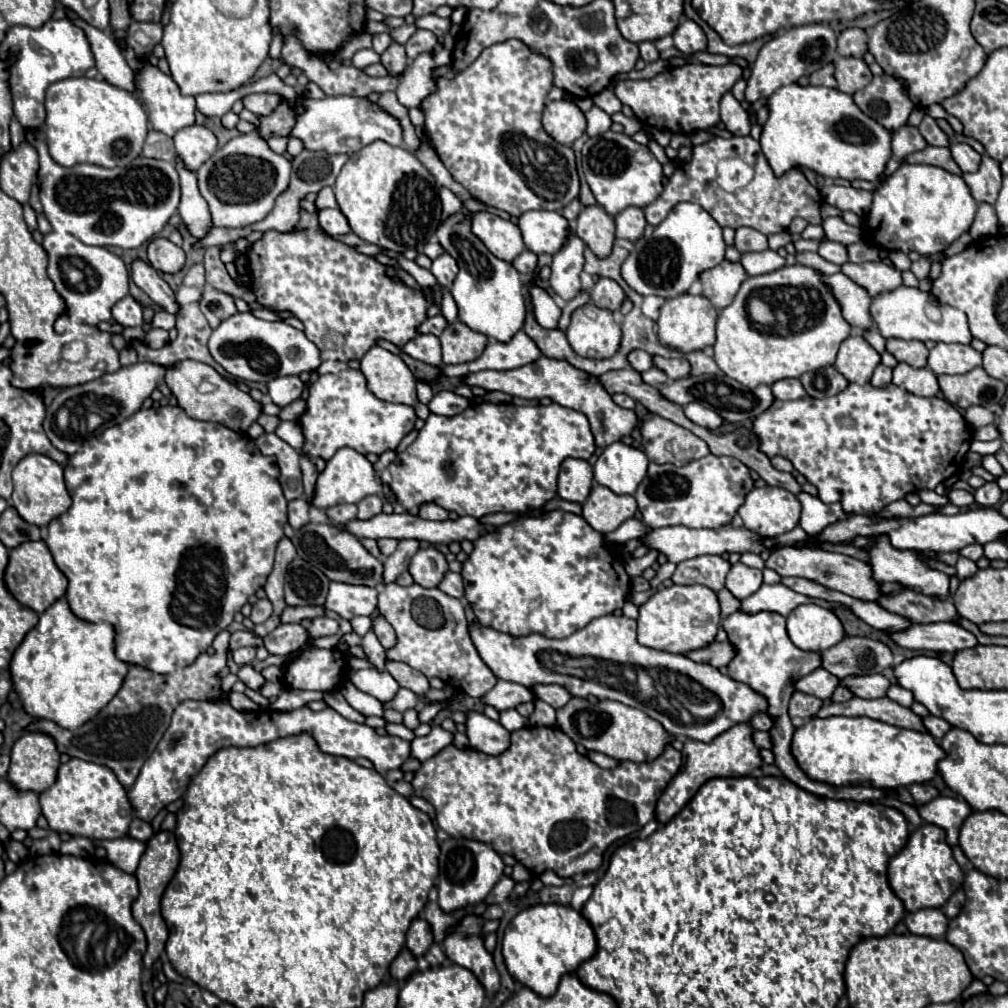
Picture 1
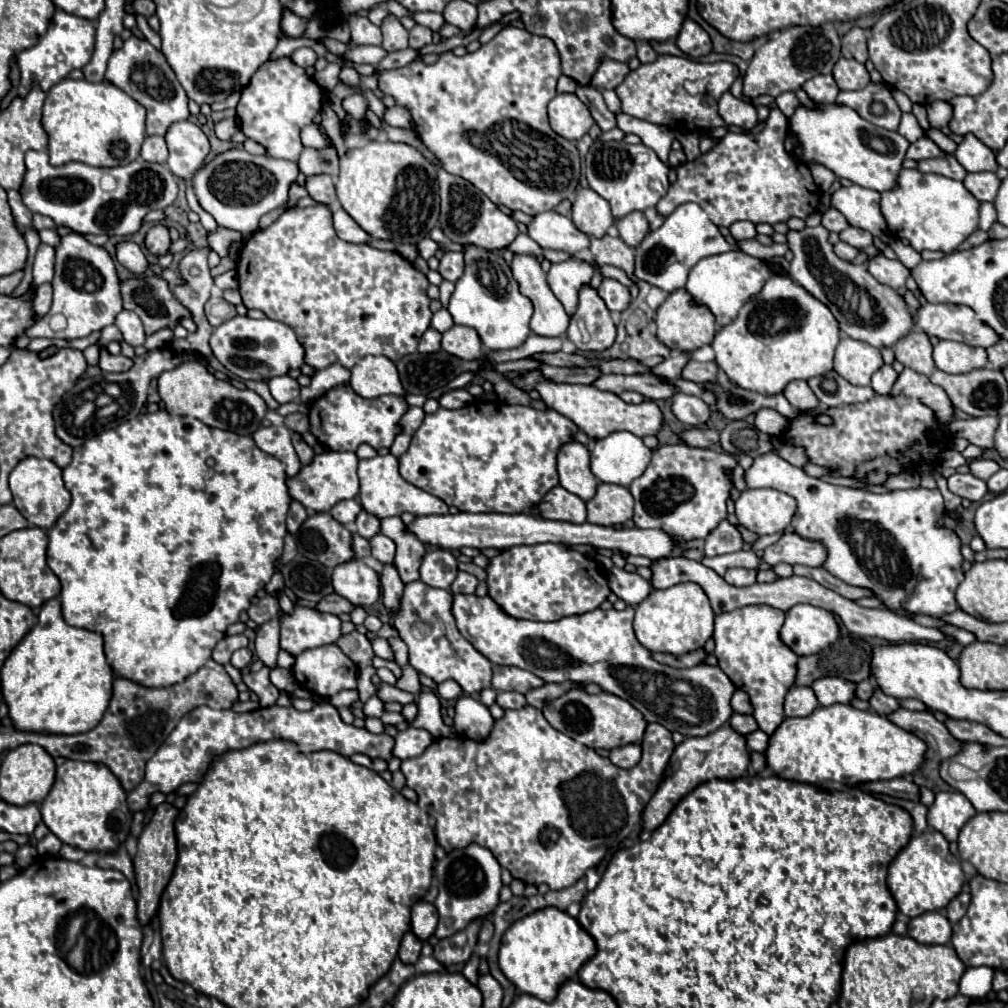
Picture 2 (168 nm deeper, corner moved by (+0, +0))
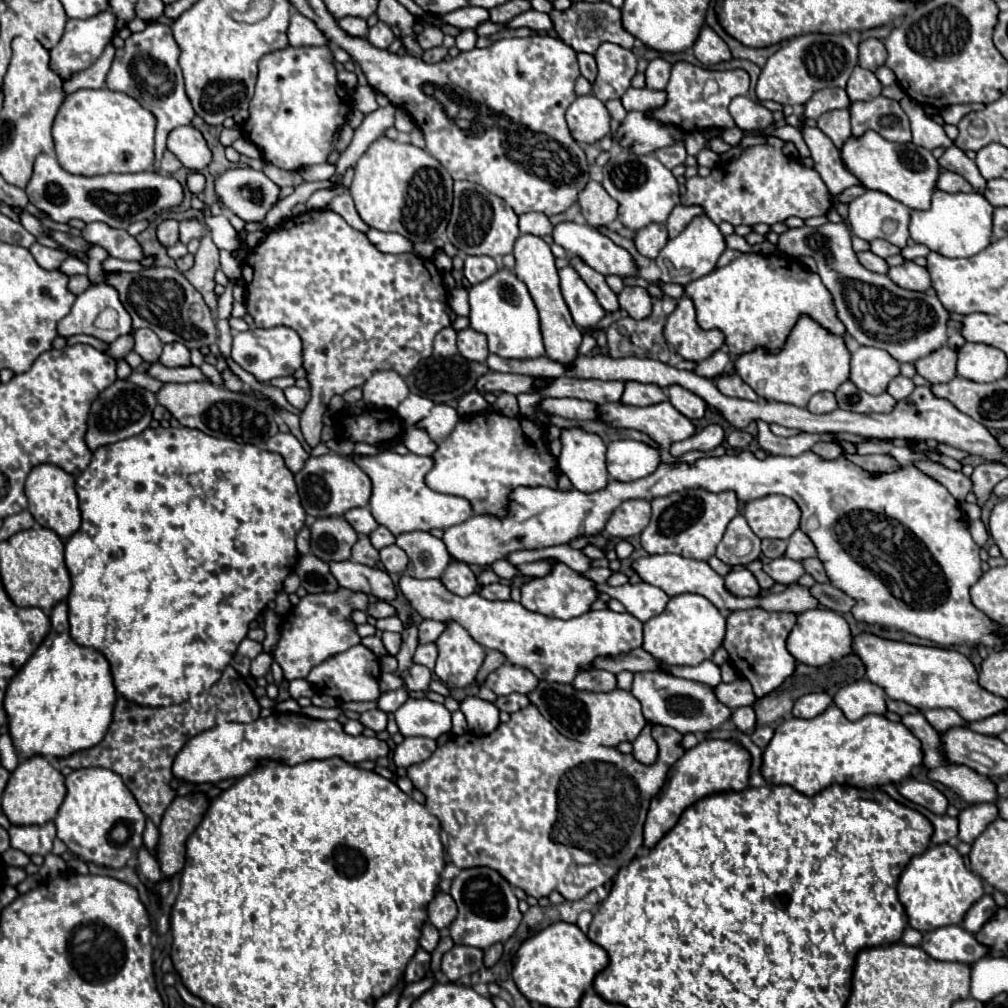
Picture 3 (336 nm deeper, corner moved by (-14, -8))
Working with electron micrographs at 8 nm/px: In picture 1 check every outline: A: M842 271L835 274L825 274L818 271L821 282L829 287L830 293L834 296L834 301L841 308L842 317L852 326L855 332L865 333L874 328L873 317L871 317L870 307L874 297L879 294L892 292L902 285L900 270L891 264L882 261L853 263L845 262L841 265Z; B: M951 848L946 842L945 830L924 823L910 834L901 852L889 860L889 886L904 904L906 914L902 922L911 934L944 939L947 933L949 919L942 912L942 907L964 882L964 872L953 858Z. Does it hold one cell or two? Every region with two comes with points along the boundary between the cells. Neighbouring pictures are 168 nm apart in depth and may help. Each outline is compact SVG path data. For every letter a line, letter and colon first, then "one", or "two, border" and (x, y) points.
A: two, border (841, 271), (862, 285), (873, 297)
B: two, border (941, 909), (938, 907), (922, 907), (906, 912)

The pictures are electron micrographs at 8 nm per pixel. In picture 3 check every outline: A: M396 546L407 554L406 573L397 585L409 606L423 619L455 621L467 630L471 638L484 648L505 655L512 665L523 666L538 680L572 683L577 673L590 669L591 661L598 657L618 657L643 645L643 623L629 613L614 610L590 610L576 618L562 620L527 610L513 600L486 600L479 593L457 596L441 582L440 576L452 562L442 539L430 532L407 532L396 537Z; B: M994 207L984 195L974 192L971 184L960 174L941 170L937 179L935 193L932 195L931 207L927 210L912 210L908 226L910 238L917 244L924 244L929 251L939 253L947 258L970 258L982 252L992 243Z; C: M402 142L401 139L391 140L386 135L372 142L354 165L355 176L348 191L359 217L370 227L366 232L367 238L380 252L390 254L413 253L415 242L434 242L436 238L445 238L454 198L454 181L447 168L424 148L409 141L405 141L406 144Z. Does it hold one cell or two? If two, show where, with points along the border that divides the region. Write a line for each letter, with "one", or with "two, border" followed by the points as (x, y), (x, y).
A: two, border (405, 573), (413, 577), (437, 577), (439, 579)
B: two, border (936, 189), (947, 192), (972, 191)
C: two, border (370, 228), (400, 233), (413, 243)

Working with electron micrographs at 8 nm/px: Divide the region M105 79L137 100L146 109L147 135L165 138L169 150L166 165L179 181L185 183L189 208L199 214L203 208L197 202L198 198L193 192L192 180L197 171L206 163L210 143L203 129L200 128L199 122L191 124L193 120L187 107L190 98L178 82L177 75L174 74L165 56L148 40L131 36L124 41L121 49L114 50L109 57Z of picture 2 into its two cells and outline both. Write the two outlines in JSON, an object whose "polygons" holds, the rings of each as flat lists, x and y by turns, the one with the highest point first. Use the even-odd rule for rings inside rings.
{"polygons":[[[131,36,124,41,121,49,114,50,108,60,105,79,137,100,146,109,147,135,164,137,171,124,192,118,187,107,190,98,178,82,177,75,174,74,162,52,155,49,146,39]],[[191,119,175,122,167,130,164,136,169,150,166,165,173,175,178,177,179,181,185,183,185,194,189,208,199,214,203,208,197,202,198,198,193,192,192,180,197,171,206,163,207,155,210,152,210,143,203,129,200,128,199,122,191,124,192,122,193,120]]]}

